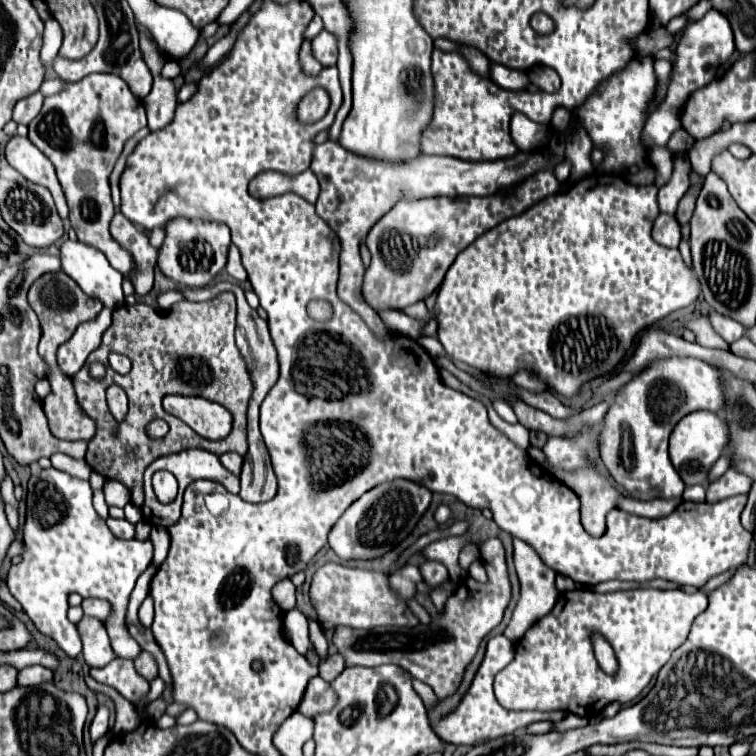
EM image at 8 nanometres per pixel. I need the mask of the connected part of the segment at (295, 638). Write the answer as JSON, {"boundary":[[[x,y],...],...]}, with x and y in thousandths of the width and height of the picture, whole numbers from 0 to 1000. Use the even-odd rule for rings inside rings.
{"boundary":[[[396,807],[377,810],[374,828],[380,831],[380,836],[385,841],[385,852],[390,854],[390,860],[396,865],[406,865],[406,860],[414,857],[409,841],[406,841],[406,820],[403,820],[403,815]]]}

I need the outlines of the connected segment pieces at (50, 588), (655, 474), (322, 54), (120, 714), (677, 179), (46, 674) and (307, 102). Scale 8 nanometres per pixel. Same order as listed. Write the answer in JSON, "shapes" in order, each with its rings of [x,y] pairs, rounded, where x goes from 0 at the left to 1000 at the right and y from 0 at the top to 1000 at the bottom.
{"shapes":[[[[73,619],[44,622],[36,651],[36,690],[30,696],[36,728],[30,730],[30,743],[15,749],[9,775],[46,831],[70,844],[94,870],[108,861],[108,848],[102,831],[89,820],[91,786],[104,783],[110,791],[142,791],[149,804],[147,817],[142,817],[147,854],[157,870],[173,873],[187,857],[168,833],[165,810],[179,767],[200,746],[200,716],[152,712],[144,698],[139,698],[139,688],[128,683],[120,659],[120,643],[112,635]]],[[[909,471],[864,476],[811,526],[792,571],[792,603],[811,635],[827,643],[837,659],[864,661],[901,656],[906,640],[882,601],[885,574],[901,550],[917,542],[951,545],[954,540],[956,516],[951,492],[943,484]]],[[[425,40],[414,53],[411,53],[411,66],[419,82],[425,82],[427,90],[440,87],[446,79],[446,50],[430,40]]],[[[119,893],[112,894],[112,902],[118,911],[142,918],[152,929],[152,942],[155,942],[155,952],[152,952],[152,960],[149,960],[152,971],[165,971],[165,968],[173,968],[184,960],[187,952],[184,952],[184,944],[181,944],[179,934],[171,926],[165,926],[152,910],[128,902]]],[[[896,201],[893,214],[890,214],[890,233],[877,249],[872,249],[872,275],[874,275],[874,280],[893,283],[896,267],[901,265],[901,259],[909,254],[909,249],[914,243],[911,241],[911,225],[914,225],[914,217],[911,217],[909,201]]],[[[44,878],[44,881],[25,886],[22,907],[46,907],[46,905],[54,905],[54,902],[67,902],[67,899],[70,899],[70,889],[65,884]]],[[[414,119],[398,132],[398,138],[393,143],[393,153],[398,161],[419,161],[419,159],[425,159],[425,153],[430,153],[433,143],[435,143],[433,122]]]]}

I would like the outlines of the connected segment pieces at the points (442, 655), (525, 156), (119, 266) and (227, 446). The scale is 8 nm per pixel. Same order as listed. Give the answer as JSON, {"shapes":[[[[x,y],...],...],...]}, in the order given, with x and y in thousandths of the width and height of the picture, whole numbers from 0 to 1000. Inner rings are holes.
{"shapes":[[[[647,712],[636,717],[636,741],[647,759],[647,772],[634,772],[626,765],[610,770],[602,786],[594,788],[589,810],[565,828],[552,831],[446,831],[440,839],[440,852],[454,868],[456,881],[504,881],[525,878],[536,884],[546,897],[570,907],[578,923],[589,926],[599,921],[612,899],[615,884],[631,865],[636,847],[665,820],[665,810],[676,791],[676,772],[671,762],[668,730],[660,712]]],[[[737,177],[724,201],[687,201],[679,209],[649,212],[649,214],[615,214],[607,209],[591,206],[565,206],[557,204],[552,212],[533,217],[509,217],[501,212],[475,209],[446,188],[427,188],[414,196],[411,225],[425,243],[425,257],[419,265],[419,283],[443,304],[451,317],[451,360],[446,389],[454,399],[459,399],[497,442],[499,437],[512,435],[499,413],[480,397],[478,376],[483,354],[475,339],[475,320],[485,312],[491,299],[520,275],[528,262],[567,262],[567,259],[649,259],[660,251],[676,249],[679,243],[692,241],[702,230],[713,225],[731,225],[739,214],[747,212],[747,188],[745,180]]],[[[118,98],[104,108],[89,111],[83,122],[60,130],[52,153],[37,165],[38,185],[75,225],[75,235],[91,270],[91,291],[102,315],[134,331],[144,349],[163,365],[176,360],[176,344],[144,310],[149,288],[144,230],[165,185],[189,167],[194,167],[189,135],[173,124],[171,114],[155,98]]],[[[292,386],[290,392],[284,392],[284,394],[274,397],[274,399],[239,397],[239,399],[229,402],[224,410],[205,410],[202,405],[194,405],[194,402],[160,405],[160,407],[155,407],[149,413],[149,429],[139,437],[136,455],[118,468],[112,484],[94,500],[97,511],[99,511],[99,519],[102,519],[102,529],[104,529],[107,540],[110,540],[110,545],[126,558],[126,577],[118,582],[118,595],[115,595],[112,608],[123,619],[123,624],[134,627],[139,635],[155,635],[163,643],[168,643],[171,651],[173,651],[176,669],[181,669],[181,672],[189,669],[189,646],[187,646],[189,624],[210,603],[229,601],[229,598],[237,598],[237,595],[245,595],[245,593],[269,593],[269,595],[276,595],[276,598],[282,598],[287,603],[292,603],[298,598],[313,598],[319,603],[327,601],[327,532],[332,526],[335,508],[332,508],[327,484],[324,484],[313,458],[311,458],[308,439],[311,439],[311,392],[308,392],[308,386]],[[144,463],[149,463],[155,468],[163,468],[163,471],[168,471],[173,476],[173,492],[171,495],[160,497],[144,484],[144,479],[142,479],[142,466]],[[128,476],[142,484],[139,503],[123,503],[118,497],[118,481],[123,481]],[[147,508],[157,508],[168,519],[168,526],[171,526],[171,545],[163,553],[163,558],[155,558],[149,553],[149,548],[144,545],[144,540],[142,540],[139,516]],[[221,521],[269,524],[271,529],[279,529],[279,532],[287,532],[287,534],[298,537],[308,550],[308,574],[303,574],[300,579],[295,579],[290,585],[279,585],[274,579],[266,579],[245,558],[237,558],[231,550],[224,550],[216,542],[213,529]],[[205,553],[216,553],[224,561],[221,577],[216,577],[210,582],[200,582],[192,574],[192,563]]]]}

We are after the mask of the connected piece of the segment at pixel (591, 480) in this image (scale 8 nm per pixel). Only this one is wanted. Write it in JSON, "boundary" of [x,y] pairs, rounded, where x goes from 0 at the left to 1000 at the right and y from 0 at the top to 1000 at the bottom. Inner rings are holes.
{"boundary":[[[761,622],[761,624],[737,624],[734,632],[739,632],[750,646],[755,646],[766,659],[769,659],[769,689],[772,700],[786,710],[794,710],[800,704],[800,680],[811,672],[816,672],[816,659],[821,656],[806,635],[792,630],[790,624],[782,622]]]}

